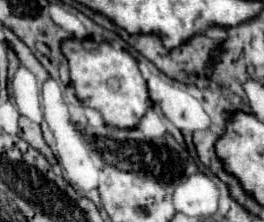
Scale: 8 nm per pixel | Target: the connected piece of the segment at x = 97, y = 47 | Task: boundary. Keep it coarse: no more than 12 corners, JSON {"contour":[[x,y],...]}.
{"contour":[[67,40],[71,86],[115,128],[149,110],[137,60],[107,42]]}

